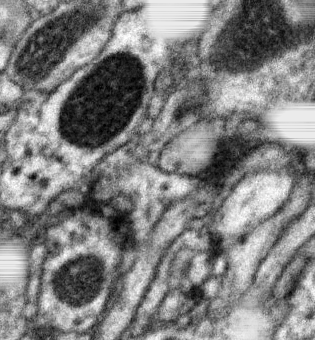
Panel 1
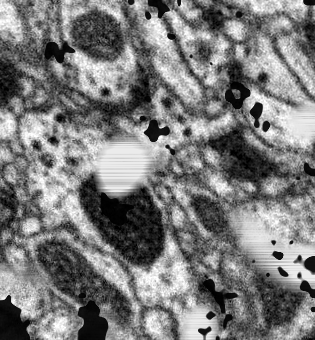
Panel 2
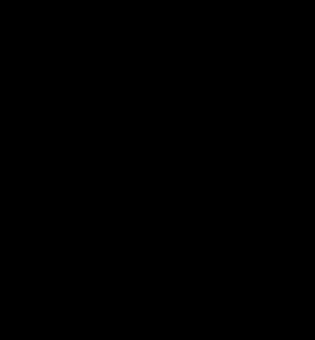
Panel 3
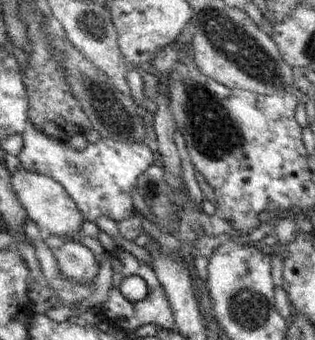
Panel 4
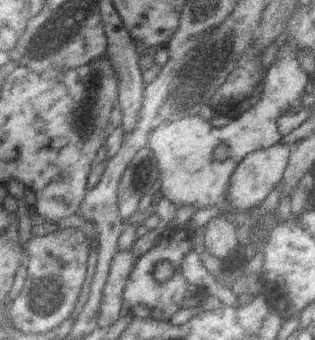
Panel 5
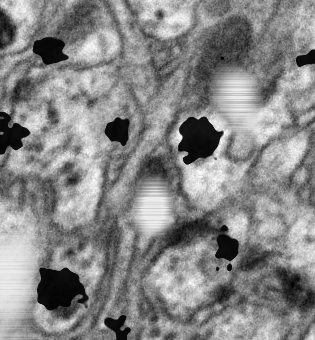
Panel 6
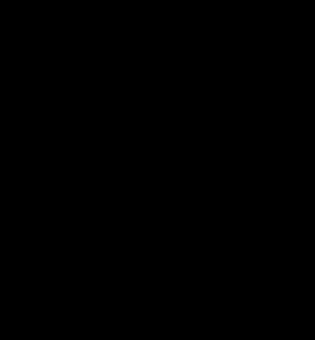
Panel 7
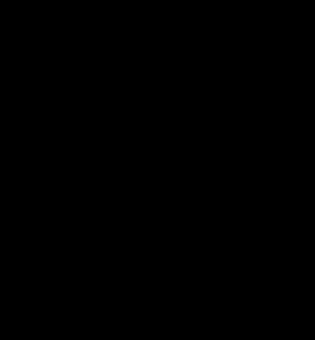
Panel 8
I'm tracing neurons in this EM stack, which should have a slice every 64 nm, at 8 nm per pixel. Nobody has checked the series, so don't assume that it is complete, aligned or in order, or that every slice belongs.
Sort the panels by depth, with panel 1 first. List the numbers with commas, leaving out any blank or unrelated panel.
1, 2, 4, 5, 6

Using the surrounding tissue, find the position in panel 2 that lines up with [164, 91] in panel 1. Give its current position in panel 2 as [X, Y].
[184, 225]

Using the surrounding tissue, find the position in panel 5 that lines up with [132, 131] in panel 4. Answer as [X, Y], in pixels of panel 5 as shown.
[166, 112]

